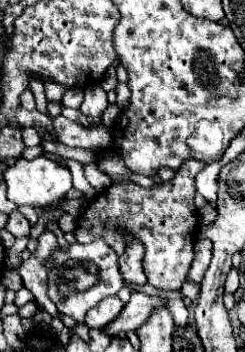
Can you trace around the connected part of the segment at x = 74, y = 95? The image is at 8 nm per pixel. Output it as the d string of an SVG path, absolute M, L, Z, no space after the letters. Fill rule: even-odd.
M69 88L63 96L62 104L65 107L79 109L84 99L84 91L78 88Z

